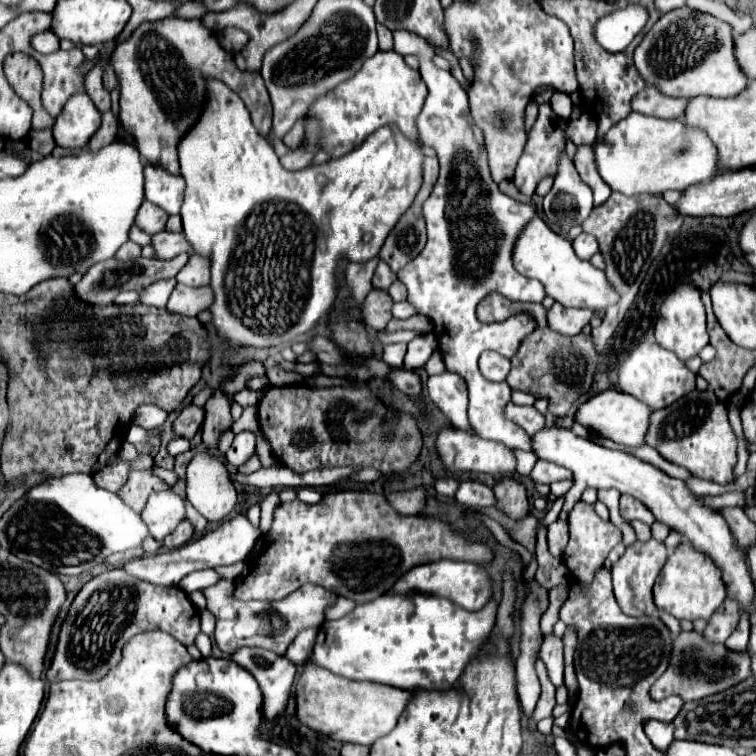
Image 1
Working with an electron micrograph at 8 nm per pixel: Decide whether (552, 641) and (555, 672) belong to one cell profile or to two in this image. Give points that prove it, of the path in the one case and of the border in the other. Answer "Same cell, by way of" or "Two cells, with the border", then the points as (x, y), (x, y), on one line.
Same cell, by way of (556, 657)

